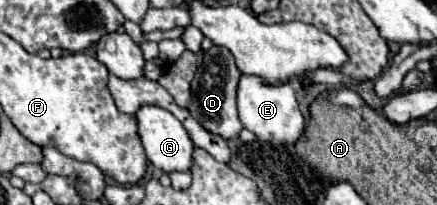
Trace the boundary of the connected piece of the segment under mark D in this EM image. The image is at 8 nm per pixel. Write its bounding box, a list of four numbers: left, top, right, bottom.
[188,46,242,140]

